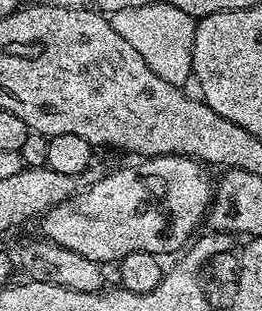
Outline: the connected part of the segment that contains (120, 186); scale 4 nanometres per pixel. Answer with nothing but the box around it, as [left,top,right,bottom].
[40,155,211,264]

